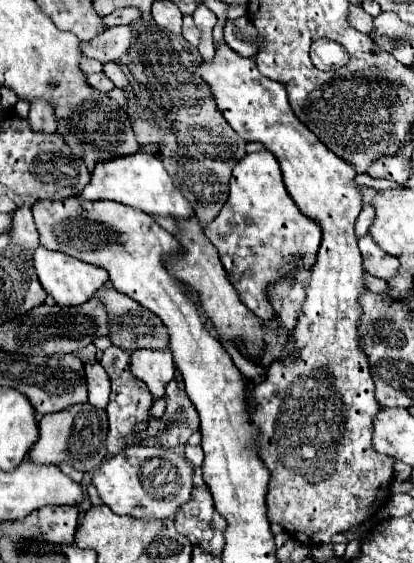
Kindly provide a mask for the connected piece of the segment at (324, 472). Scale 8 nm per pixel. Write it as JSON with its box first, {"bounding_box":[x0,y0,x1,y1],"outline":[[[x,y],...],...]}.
{"bounding_box":[202,45,394,547],"outline":[[[228,45],[216,49],[212,63],[202,61],[202,79],[210,85],[214,101],[222,111],[224,119],[244,141],[260,141],[278,159],[284,175],[284,185],[294,199],[294,203],[304,211],[304,215],[318,221],[322,229],[322,245],[318,249],[316,265],[310,271],[310,281],[306,285],[304,315],[300,315],[294,329],[296,337],[296,357],[282,363],[272,363],[266,371],[266,381],[256,385],[256,409],[252,423],[258,431],[256,447],[262,463],[270,471],[270,483],[266,493],[268,521],[278,523],[292,539],[306,547],[320,543],[330,543],[336,533],[348,531],[376,515],[376,511],[390,499],[390,483],[394,475],[394,459],[390,455],[380,455],[372,447],[372,421],[380,413],[380,405],[374,397],[374,381],[370,375],[368,355],[360,343],[360,315],[362,307],[358,303],[360,293],[364,293],[364,267],[356,243],[354,223],[362,209],[362,193],[354,183],[356,169],[338,159],[320,139],[300,123],[294,115],[284,85],[270,81],[258,73],[254,59],[240,57]]]}

